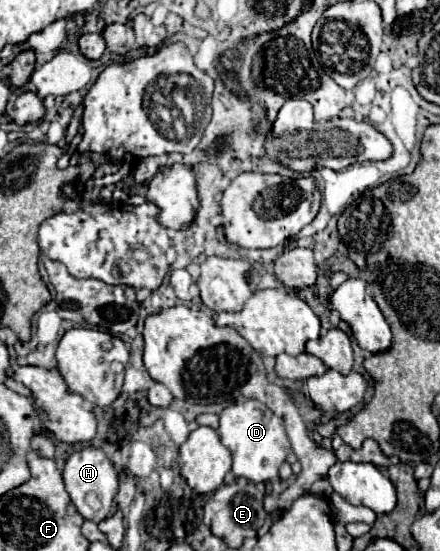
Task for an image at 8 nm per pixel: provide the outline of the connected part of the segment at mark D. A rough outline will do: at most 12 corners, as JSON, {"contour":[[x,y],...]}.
{"contour":[[253,398],[221,412],[233,474],[277,478],[291,442],[283,418]]}

